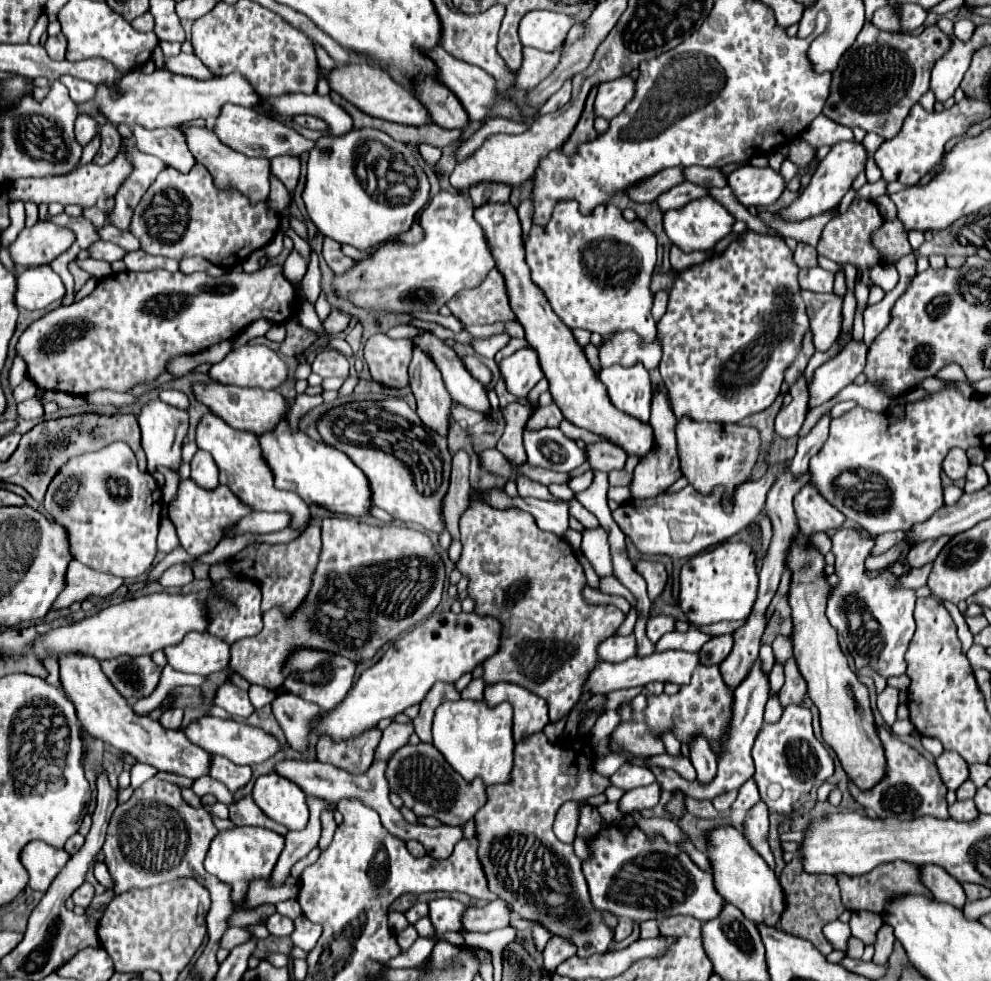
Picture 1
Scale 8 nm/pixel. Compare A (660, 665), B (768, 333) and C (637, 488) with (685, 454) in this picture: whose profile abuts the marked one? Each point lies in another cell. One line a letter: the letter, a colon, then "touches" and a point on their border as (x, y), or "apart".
A: apart
B: touches (706, 421)
C: touches (676, 448)

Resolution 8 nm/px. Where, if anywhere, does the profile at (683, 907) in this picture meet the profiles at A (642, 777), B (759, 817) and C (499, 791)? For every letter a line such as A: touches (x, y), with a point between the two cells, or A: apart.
A: apart
B: apart
C: touches (588, 889)

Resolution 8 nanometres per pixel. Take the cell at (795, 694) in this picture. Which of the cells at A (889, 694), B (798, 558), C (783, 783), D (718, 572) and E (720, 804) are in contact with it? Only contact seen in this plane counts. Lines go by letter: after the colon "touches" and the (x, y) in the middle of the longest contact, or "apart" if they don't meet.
A: apart
B: touches (800, 673)
C: touches (792, 704)
D: apart
E: apart

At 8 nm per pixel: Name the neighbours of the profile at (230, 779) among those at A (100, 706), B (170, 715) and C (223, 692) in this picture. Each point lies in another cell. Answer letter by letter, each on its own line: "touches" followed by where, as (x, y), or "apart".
A: touches (211, 765)
B: apart
C: apart

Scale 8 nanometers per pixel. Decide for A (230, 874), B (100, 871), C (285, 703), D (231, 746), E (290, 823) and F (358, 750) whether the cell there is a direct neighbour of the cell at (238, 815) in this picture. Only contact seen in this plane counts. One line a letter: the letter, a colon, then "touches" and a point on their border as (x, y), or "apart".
A: touches (262, 826)
B: apart
C: apart
D: apart
E: touches (266, 816)
F: apart

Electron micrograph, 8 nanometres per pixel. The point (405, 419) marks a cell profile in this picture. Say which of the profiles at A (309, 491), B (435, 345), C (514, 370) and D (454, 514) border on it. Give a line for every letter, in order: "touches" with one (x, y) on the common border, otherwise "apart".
A: touches (355, 464)
B: apart
C: apart
D: touches (446, 492)

